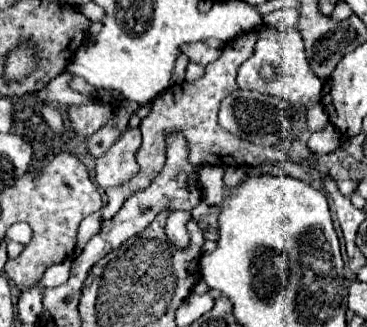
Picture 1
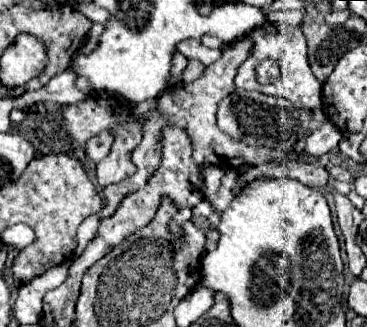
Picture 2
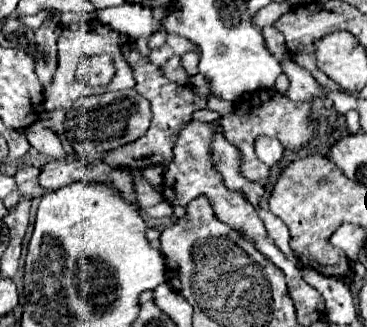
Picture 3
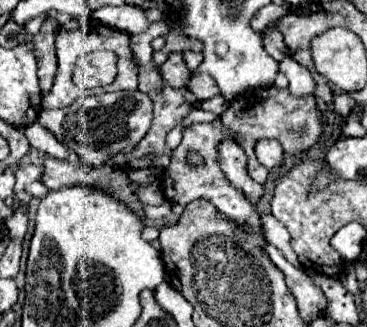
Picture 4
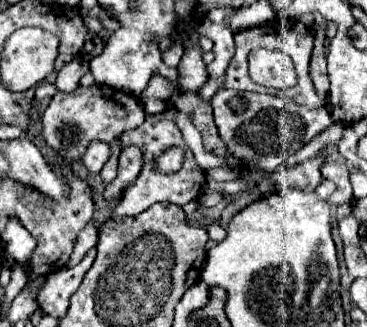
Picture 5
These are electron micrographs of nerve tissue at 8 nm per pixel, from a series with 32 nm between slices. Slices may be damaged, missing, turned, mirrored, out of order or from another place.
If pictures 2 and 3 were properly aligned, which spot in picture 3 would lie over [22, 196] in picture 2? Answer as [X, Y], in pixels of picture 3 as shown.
[344, 196]

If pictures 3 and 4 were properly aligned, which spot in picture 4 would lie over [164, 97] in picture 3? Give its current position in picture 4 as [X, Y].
[164, 97]

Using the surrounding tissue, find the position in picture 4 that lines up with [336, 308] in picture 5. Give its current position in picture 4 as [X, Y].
[30, 308]

